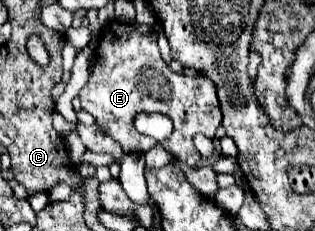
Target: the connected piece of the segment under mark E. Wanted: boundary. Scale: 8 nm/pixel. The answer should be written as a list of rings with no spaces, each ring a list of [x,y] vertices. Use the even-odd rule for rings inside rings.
[[[118,20],[102,28],[90,80],[80,90],[78,98],[82,108],[90,112],[102,128],[106,128],[108,136],[112,136],[124,152],[145,153],[157,144],[155,139],[140,134],[134,128],[136,114],[166,114],[174,122],[174,132],[162,142],[162,146],[188,166],[196,166],[202,158],[192,142],[194,134],[202,132],[214,140],[222,122],[216,88],[206,76],[186,78],[184,74],[174,74],[162,60],[158,38],[154,34],[140,34],[132,24],[122,24]]]

